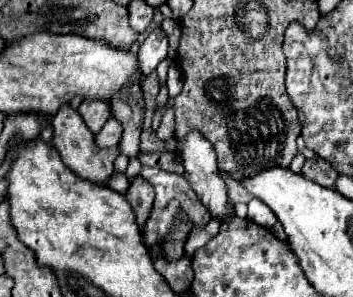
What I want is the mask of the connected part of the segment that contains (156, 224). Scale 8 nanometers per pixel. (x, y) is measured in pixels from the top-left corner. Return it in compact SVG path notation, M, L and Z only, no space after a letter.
M143 166L141 178L145 178L155 188L155 194L157 194L155 204L153 204L153 212L151 212L151 222L147 222L147 238L145 238L147 246L153 246L155 240L163 240L167 236L167 232L171 230L171 226L175 226L179 220L189 220L189 222L193 222L193 226L203 226L211 220L211 214L199 202L197 194L191 190L191 186L183 174L171 174L171 172L157 168L157 166L155 168Z

